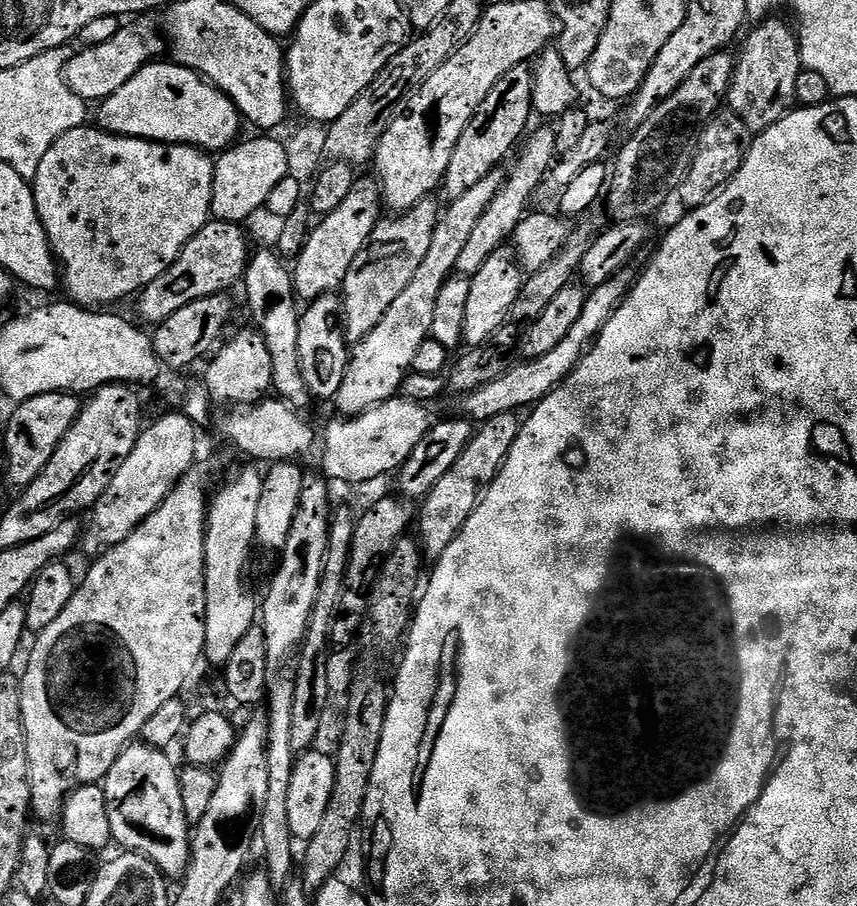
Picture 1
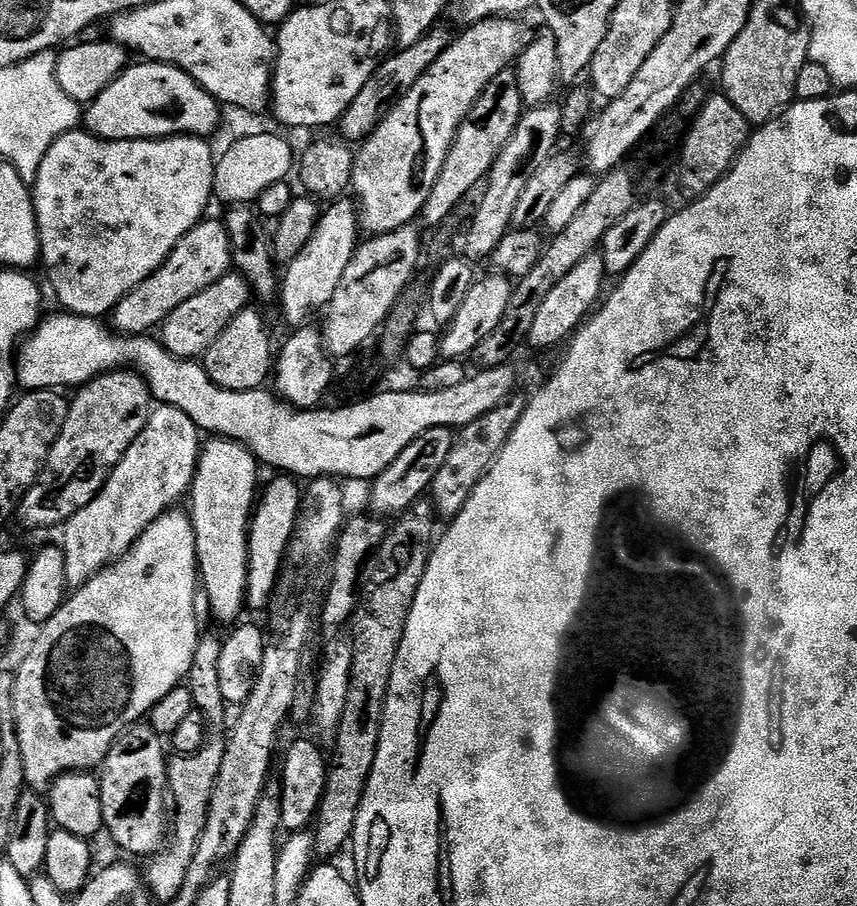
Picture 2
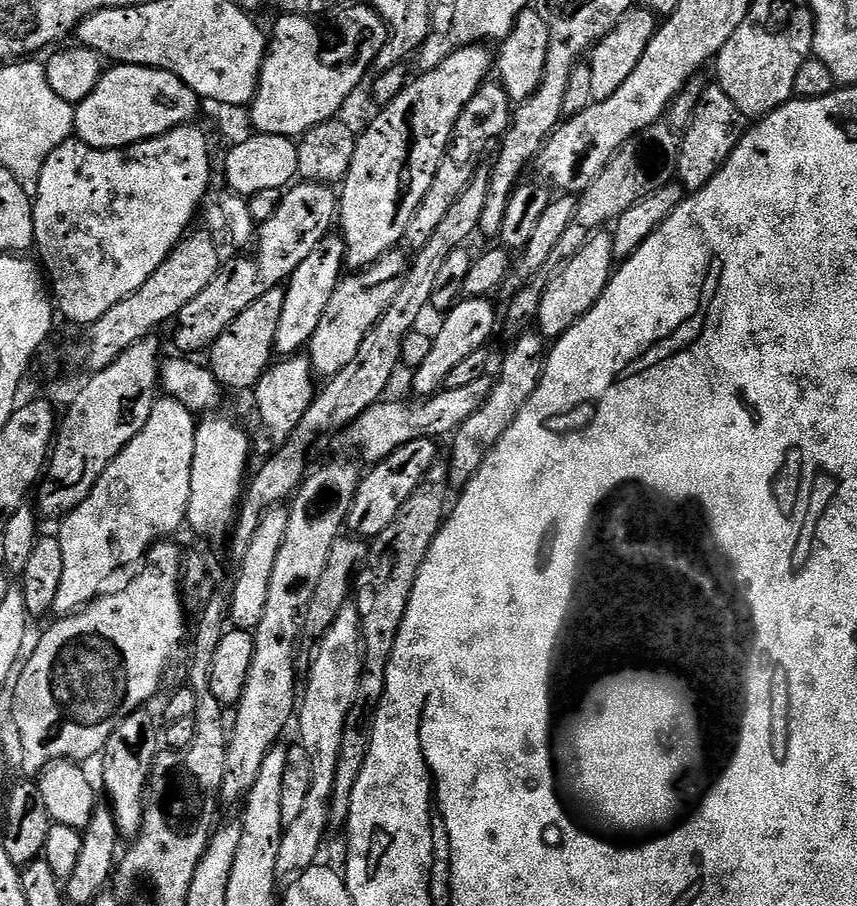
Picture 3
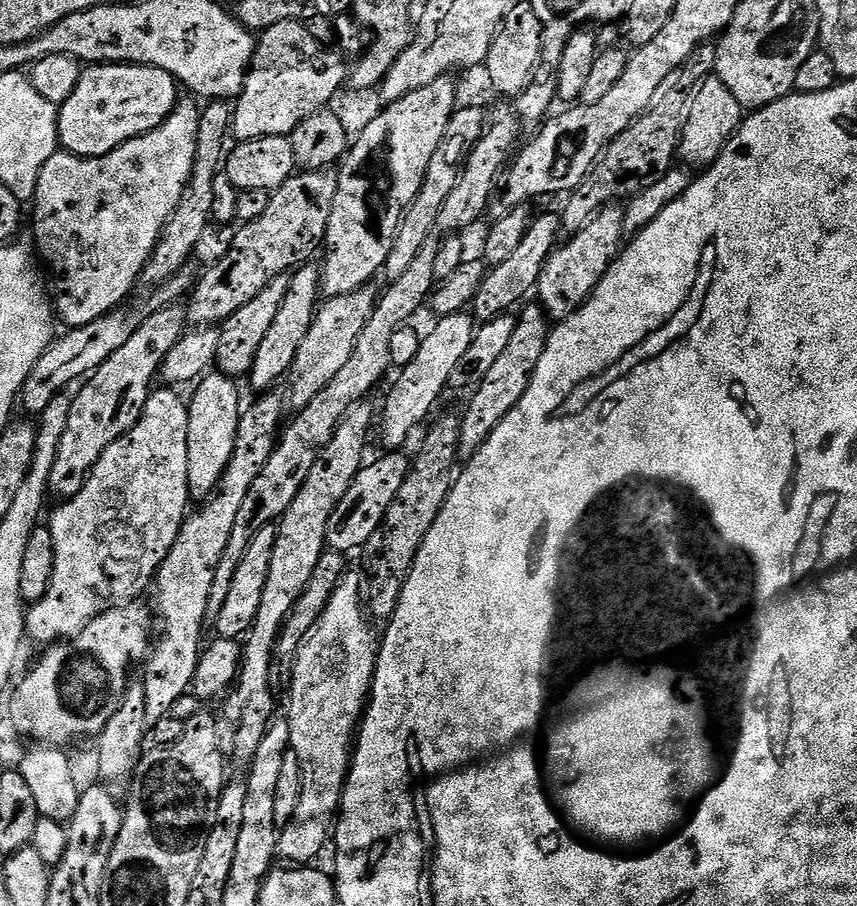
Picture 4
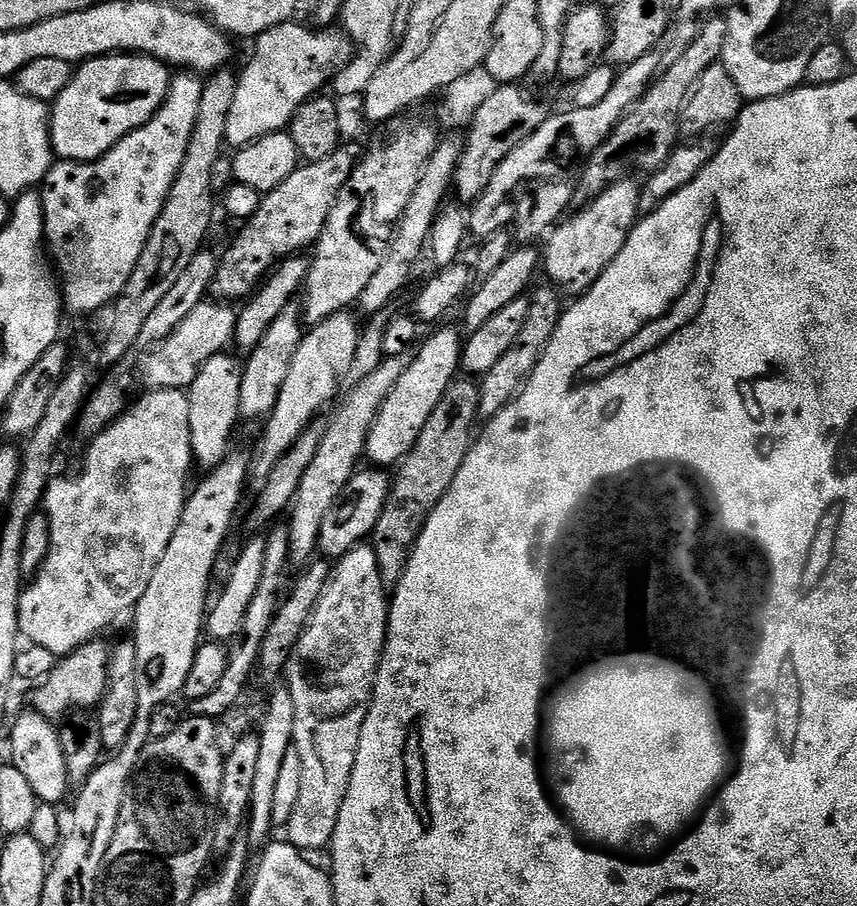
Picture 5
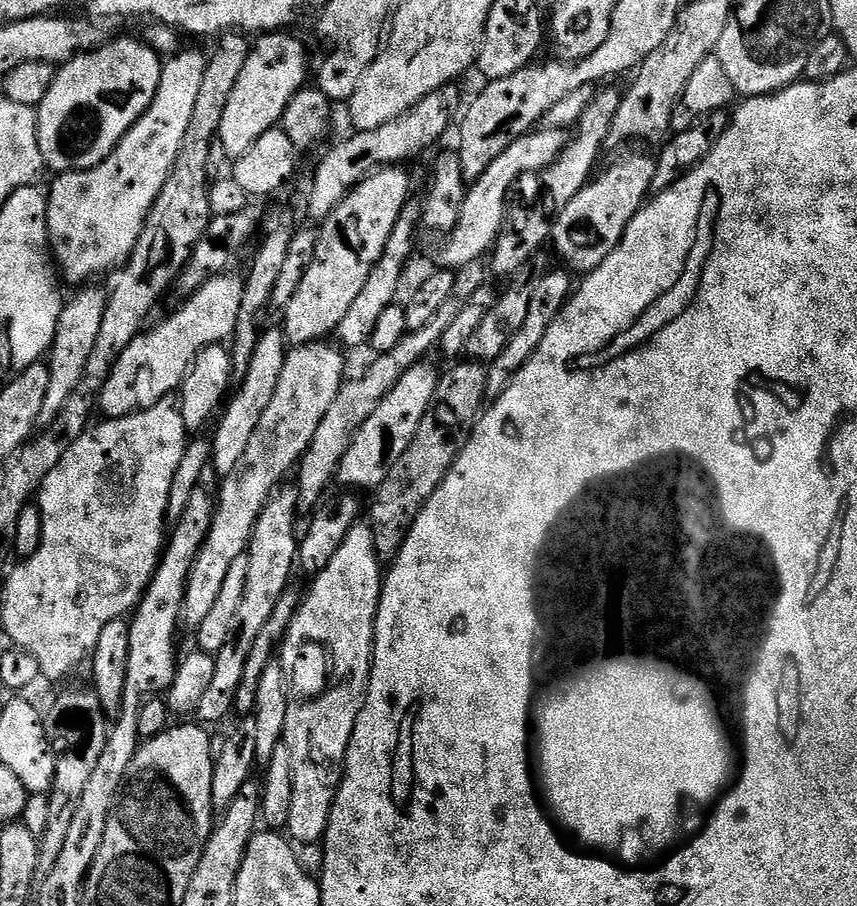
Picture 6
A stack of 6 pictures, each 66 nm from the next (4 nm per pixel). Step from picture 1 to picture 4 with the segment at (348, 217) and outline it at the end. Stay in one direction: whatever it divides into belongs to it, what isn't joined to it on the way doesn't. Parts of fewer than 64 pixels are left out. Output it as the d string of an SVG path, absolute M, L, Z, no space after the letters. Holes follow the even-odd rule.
M300 266L291 275L292 285L286 296L286 302L282 302L282 310L278 310L278 315L274 318L274 326L270 326L269 333L266 334L265 341L258 348L254 366L250 373L250 381L260 390L268 390L271 384L276 384L284 375L293 371L296 355L302 346L302 338L312 325L312 319L316 317L318 311L318 299L322 292L322 272L319 267Z

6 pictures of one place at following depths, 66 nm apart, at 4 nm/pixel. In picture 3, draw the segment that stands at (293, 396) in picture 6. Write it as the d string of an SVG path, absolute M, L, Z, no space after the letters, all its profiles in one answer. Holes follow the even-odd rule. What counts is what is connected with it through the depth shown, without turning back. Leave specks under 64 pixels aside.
M400 250L382 254L370 267L359 274L348 274L341 279L330 298L330 306L326 306L326 314L322 314L322 322L318 322L318 330L314 330L311 340L306 345L306 355L312 361L315 375L320 378L331 378L338 374L358 354L358 346L362 346L362 338L386 314L386 310L394 302L394 294L398 294L400 282L404 279L410 260Z

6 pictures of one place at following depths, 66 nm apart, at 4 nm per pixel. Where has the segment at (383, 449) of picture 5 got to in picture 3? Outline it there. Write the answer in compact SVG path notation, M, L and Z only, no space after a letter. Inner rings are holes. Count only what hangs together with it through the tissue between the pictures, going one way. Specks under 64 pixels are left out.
M483 296L464 298L447 311L443 317L444 325L432 336L430 354L426 357L426 362L422 362L422 366L418 366L411 373L412 388L417 392L417 397L436 395L447 385L450 370L454 370L458 362L470 358L470 354L485 347L484 343L491 338L492 331L498 328L498 312L496 316L496 308L490 301L491 299Z

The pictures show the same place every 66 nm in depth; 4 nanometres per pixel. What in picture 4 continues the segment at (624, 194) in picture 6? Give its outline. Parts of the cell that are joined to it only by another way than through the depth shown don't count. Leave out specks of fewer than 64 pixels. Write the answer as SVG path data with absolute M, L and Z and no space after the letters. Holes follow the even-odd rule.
M620 206L604 208L596 213L581 232L569 235L569 240L565 239L553 251L542 270L540 281L535 286L535 291L540 292L538 303L548 313L549 321L568 320L591 298L598 282L608 273L608 267L622 251L626 240L624 214L625 209Z

